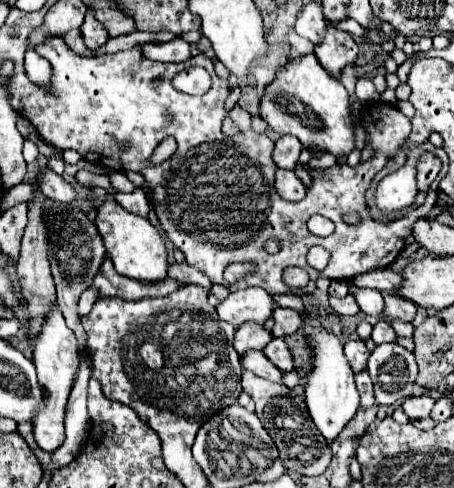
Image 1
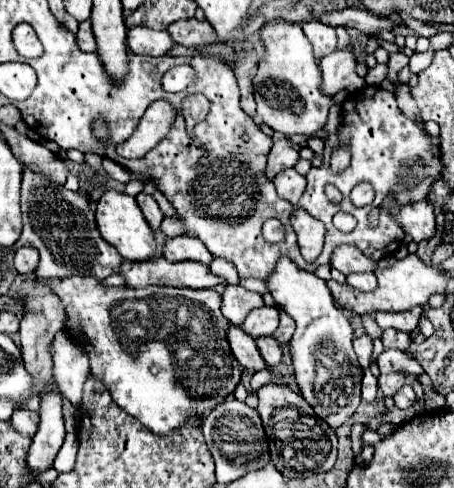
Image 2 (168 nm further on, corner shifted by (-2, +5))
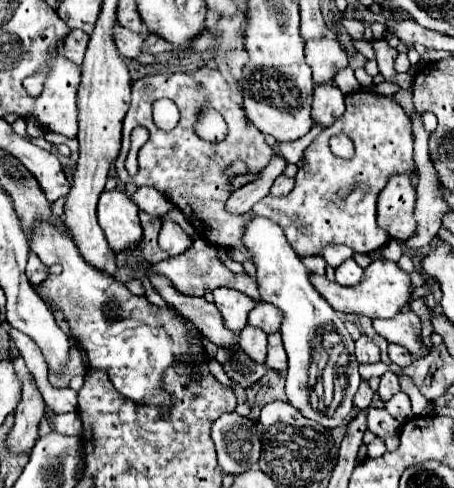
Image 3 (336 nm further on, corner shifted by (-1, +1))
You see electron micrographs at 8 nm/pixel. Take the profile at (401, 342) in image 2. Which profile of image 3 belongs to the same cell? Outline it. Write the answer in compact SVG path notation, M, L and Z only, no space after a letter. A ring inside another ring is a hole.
M390 343L388 345L388 355L390 355L390 361L398 367L408 367L410 361L412 361L412 355L408 353L408 349L404 349L402 345L396 345L396 343Z

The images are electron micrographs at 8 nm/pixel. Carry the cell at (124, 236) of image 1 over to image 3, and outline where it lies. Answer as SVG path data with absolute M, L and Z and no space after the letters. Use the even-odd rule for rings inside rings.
M104 191L98 201L98 223L114 253L126 253L142 241L138 207L122 191Z

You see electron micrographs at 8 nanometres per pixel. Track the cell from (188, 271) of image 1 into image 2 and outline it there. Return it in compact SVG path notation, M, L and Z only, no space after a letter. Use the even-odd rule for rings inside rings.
M177 235L177 237L167 237L165 247L163 247L163 255L167 257L167 261L201 261L203 265L211 263L211 253L209 249L199 241L193 239L189 235Z

